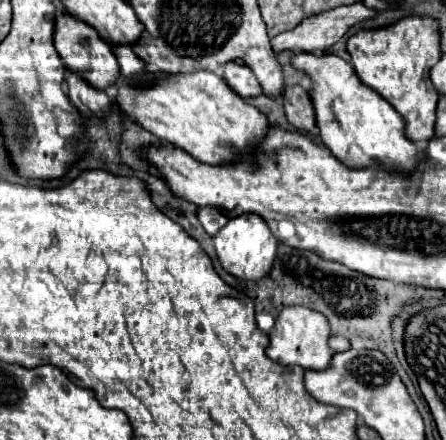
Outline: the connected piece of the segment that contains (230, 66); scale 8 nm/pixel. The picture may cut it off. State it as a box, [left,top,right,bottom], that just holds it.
[224,61,262,97]

